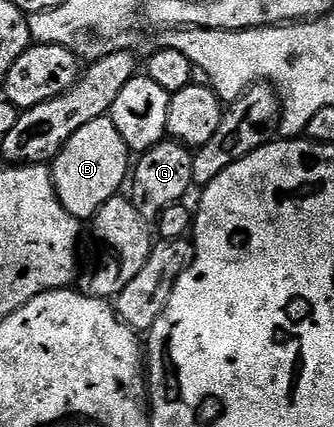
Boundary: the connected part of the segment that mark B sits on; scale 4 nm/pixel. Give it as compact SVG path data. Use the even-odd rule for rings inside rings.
M110 116L93 119L93 123L85 123L85 127L76 131L53 159L51 177L55 181L55 190L65 211L80 219L94 217L96 211L109 198L122 190L119 189L122 185L124 188L129 177L127 157L129 158L129 150L125 139L121 139Z

